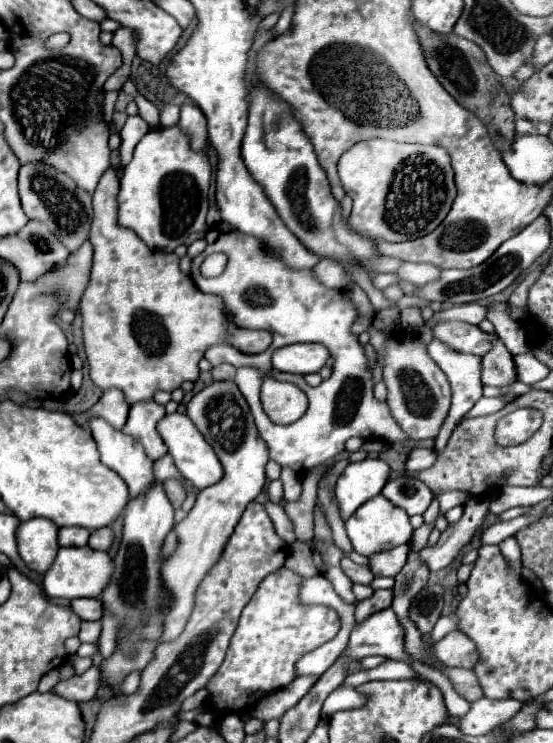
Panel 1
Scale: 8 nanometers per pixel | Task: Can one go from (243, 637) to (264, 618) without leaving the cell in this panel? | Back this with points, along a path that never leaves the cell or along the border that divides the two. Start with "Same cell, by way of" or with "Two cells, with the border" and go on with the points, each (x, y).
Same cell, by way of (255, 628)

